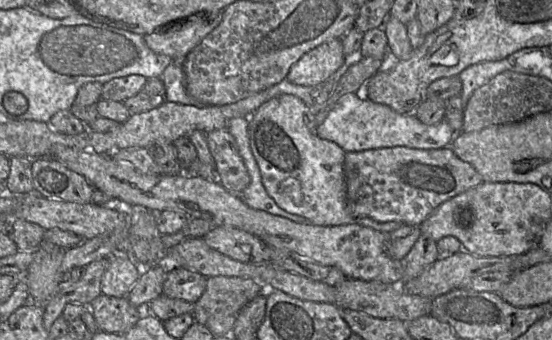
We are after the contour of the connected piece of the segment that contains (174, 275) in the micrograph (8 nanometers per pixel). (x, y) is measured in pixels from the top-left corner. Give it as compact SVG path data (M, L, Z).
M177 266L168 267L162 294L195 303L206 289L207 278L199 272Z

